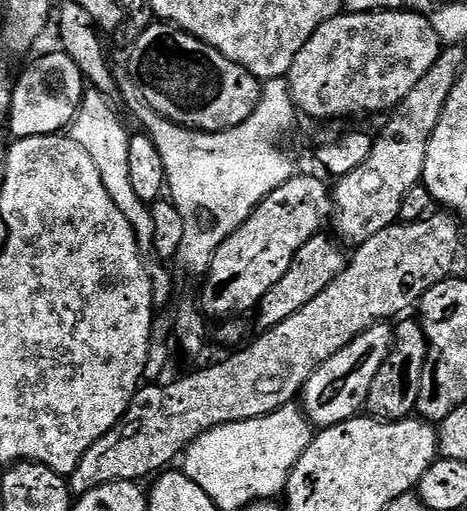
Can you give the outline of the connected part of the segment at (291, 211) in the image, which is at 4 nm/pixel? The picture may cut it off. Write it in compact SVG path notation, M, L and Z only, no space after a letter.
M296 174L275 192L270 193L257 206L252 216L216 249L211 268L205 274L202 288L200 287L200 309L203 315L210 320L226 320L244 313L245 310L253 311L258 301L270 291L272 284L277 284L283 278L284 272L292 268L296 252L300 252L300 248L304 248L304 244L308 244L308 240L321 231L322 221L327 221L333 213L334 199L331 187L316 176Z

